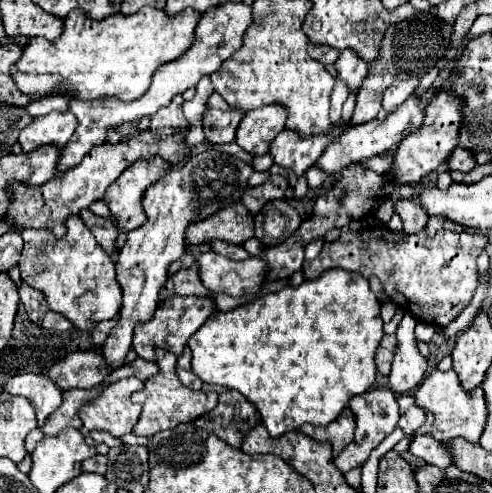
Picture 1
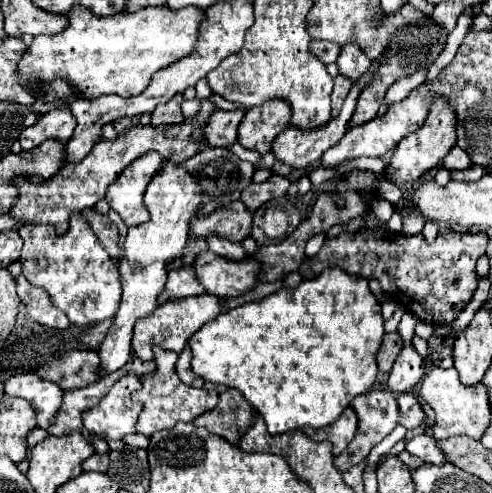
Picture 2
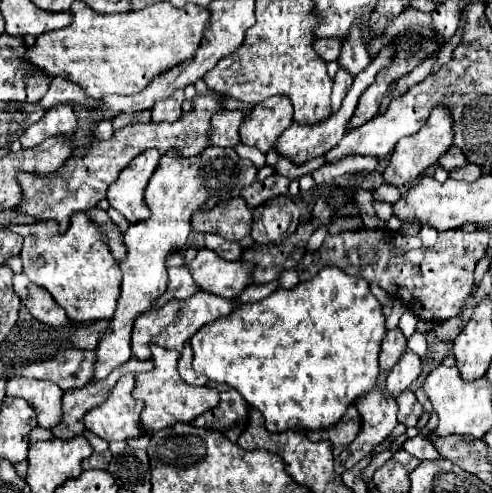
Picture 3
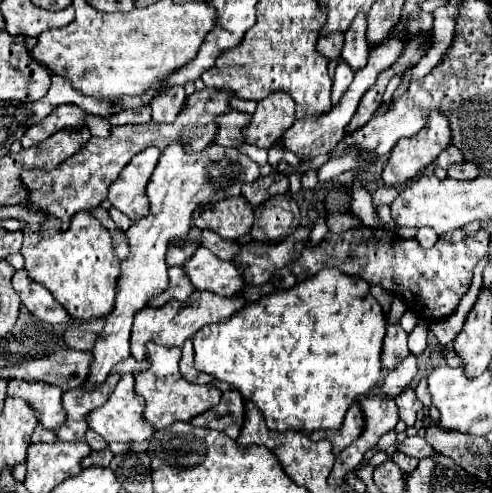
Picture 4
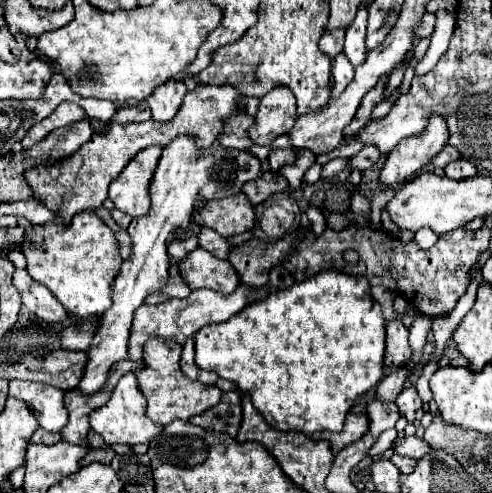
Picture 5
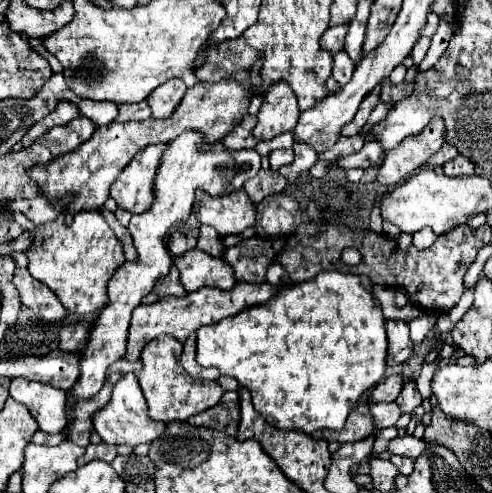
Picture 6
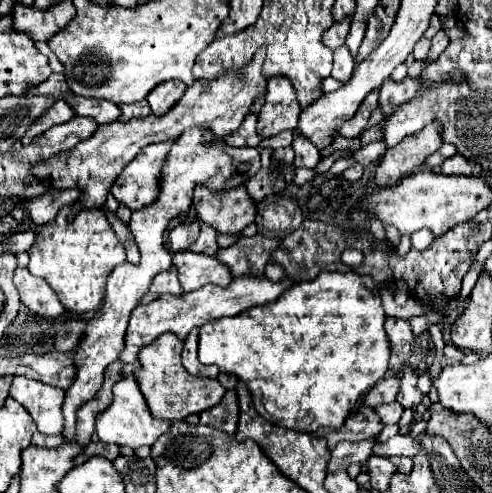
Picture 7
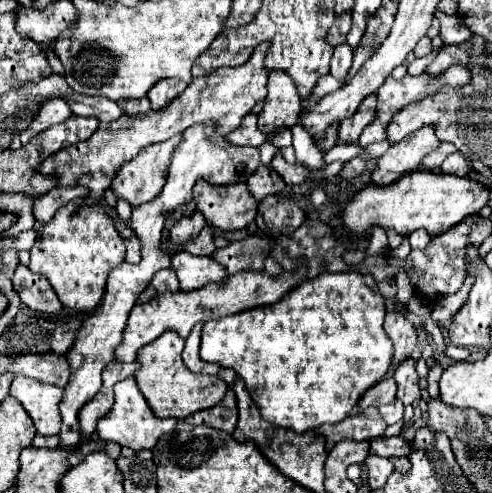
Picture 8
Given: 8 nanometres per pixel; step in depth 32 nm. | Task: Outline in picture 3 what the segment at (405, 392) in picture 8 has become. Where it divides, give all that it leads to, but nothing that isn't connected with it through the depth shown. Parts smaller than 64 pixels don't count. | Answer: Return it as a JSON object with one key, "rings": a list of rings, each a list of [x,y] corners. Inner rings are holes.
{"rings":[[[406,390],[402,394],[396,396],[396,404],[398,404],[398,422],[404,424],[406,428],[416,428],[420,416],[424,414],[420,402],[416,400],[412,390]]]}

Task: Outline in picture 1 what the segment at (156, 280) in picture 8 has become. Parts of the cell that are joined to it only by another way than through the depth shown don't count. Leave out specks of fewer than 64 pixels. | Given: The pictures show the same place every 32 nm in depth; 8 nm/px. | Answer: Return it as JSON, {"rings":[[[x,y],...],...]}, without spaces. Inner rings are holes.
{"rings":[[[196,264],[190,266],[188,270],[180,270],[177,273],[171,274],[168,281],[173,287],[172,294],[180,296],[214,296],[214,292],[208,292],[204,288]]]}

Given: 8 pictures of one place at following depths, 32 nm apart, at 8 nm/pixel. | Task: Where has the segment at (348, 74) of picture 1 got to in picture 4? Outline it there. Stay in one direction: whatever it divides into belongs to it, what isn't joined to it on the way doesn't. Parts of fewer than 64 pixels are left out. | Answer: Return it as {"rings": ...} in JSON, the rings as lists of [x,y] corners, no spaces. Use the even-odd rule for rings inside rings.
{"rings":[[[358,14],[350,26],[350,30],[346,32],[346,42],[342,48],[340,58],[354,70],[358,72],[360,68],[364,68],[364,64],[368,62],[368,44],[366,44],[366,16]]]}

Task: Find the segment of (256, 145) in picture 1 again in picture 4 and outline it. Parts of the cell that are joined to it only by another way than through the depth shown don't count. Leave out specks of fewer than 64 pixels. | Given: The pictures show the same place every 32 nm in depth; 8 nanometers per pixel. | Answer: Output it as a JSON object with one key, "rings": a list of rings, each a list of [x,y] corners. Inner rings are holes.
{"rings":[[[274,92],[266,100],[258,102],[256,112],[252,114],[248,128],[244,128],[244,142],[254,144],[258,148],[270,148],[282,136],[282,132],[288,130],[292,124],[294,124],[294,104],[292,104],[292,100],[284,92]]]}

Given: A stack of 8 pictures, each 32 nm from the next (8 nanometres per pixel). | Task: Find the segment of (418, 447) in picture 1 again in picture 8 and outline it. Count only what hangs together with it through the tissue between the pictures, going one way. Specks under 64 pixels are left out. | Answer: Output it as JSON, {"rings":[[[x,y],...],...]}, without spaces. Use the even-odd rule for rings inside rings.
{"rings":[[[394,436],[386,440],[376,438],[370,442],[370,454],[376,454],[376,456],[386,456],[386,458],[410,456],[410,452],[412,452],[412,442],[408,442],[402,436]]]}

